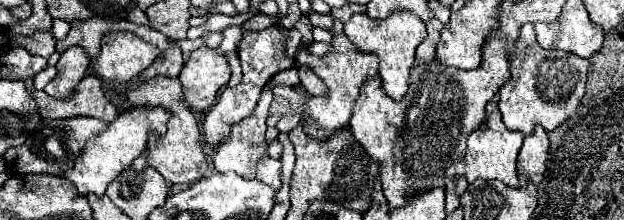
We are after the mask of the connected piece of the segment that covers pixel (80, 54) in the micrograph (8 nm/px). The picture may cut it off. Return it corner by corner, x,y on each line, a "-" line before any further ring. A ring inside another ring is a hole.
74,45
70,49
66,49
60,55
60,61
56,65
58,75
46,85
44,91
56,99
68,99
70,93
74,91
74,87
86,75
88,65
90,65
90,59
88,59
88,53
82,45

